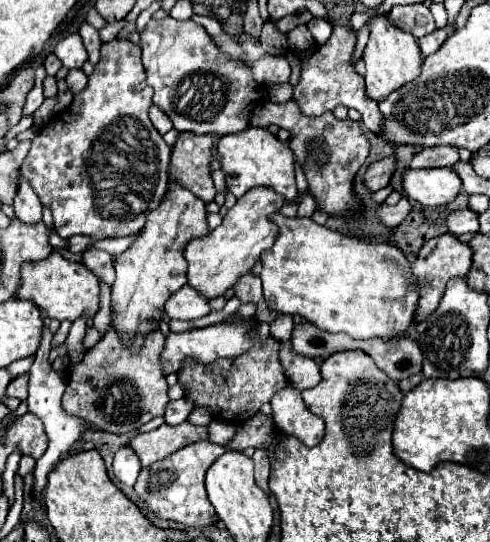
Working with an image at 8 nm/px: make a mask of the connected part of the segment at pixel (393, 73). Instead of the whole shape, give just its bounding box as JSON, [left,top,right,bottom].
[363,16,423,100]

